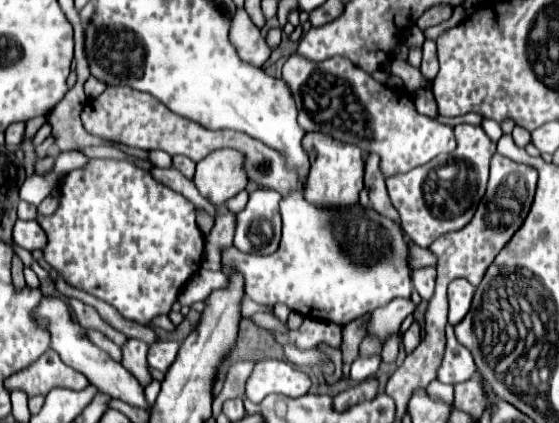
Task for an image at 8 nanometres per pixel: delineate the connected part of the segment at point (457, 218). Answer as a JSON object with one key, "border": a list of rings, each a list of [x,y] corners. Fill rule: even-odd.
{"border":[[[463,123],[454,127],[457,147],[454,153],[434,157],[430,165],[420,165],[408,173],[386,179],[388,195],[400,215],[402,229],[420,247],[428,247],[436,237],[458,231],[474,217],[480,199],[486,193],[490,159],[496,153],[496,143],[488,139],[480,125]]]}

